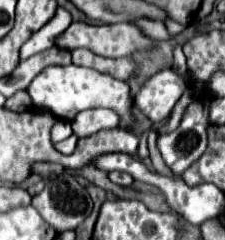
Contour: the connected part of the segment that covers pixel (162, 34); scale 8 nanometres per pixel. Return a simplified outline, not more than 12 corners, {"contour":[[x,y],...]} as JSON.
{"contour":[[139,19],[145,35],[159,41],[171,41],[163,21]]}

